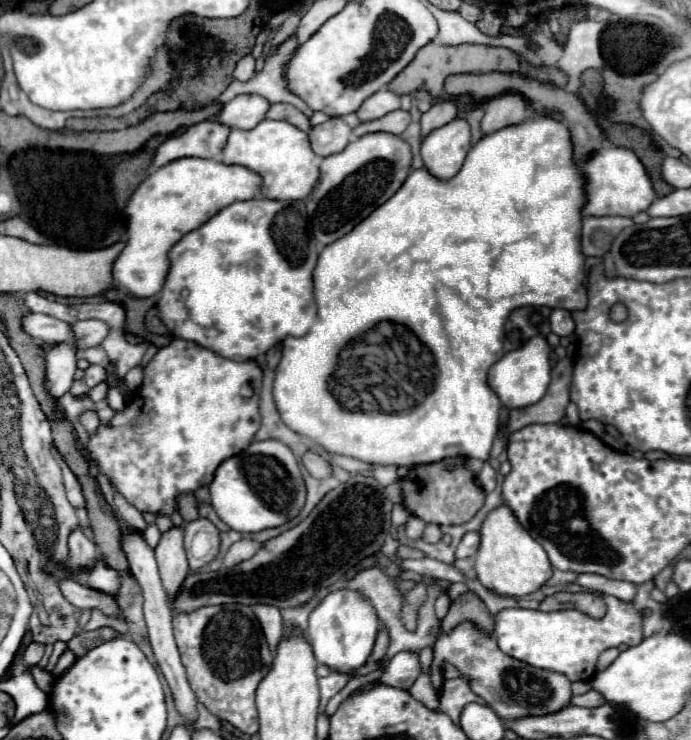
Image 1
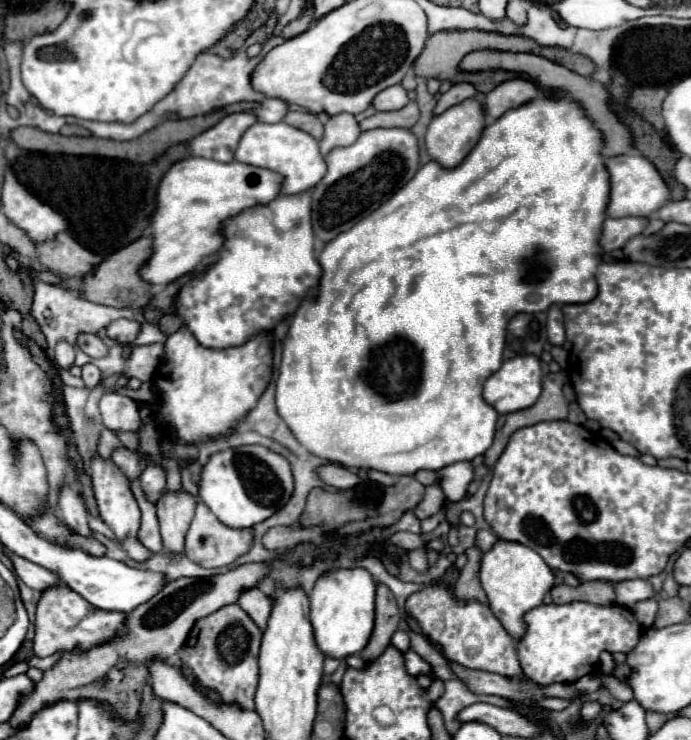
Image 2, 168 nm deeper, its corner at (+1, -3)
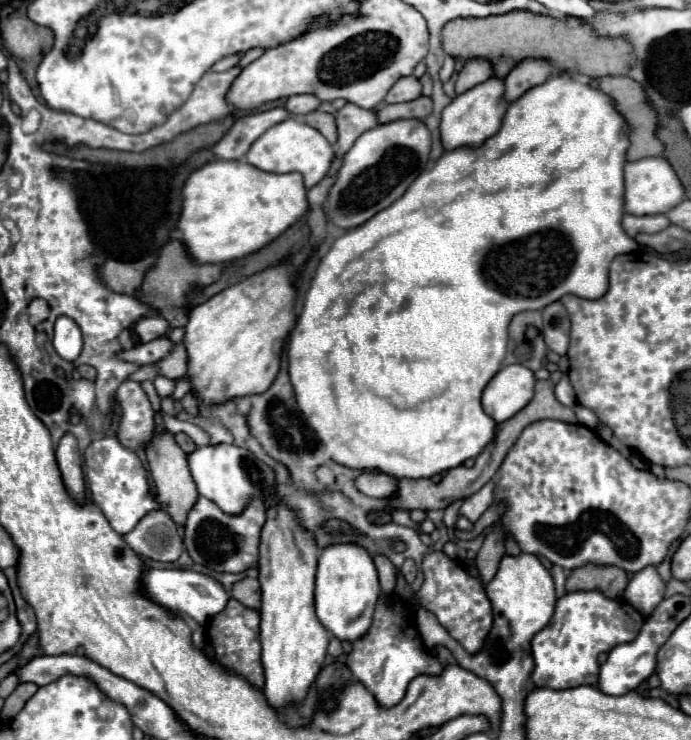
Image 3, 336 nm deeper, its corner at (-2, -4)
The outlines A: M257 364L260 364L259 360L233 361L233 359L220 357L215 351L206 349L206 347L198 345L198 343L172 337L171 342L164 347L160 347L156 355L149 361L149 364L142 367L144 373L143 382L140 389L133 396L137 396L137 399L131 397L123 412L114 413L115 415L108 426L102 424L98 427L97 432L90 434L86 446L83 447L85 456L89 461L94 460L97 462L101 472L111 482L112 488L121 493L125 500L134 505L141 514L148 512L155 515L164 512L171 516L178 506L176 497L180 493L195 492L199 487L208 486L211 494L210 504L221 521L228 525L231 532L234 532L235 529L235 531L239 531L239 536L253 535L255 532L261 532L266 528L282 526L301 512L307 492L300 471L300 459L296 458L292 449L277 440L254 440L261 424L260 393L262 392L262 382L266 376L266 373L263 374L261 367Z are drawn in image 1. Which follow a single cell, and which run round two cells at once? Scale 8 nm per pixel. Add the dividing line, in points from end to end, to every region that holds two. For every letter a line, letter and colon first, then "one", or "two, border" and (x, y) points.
A: two, border (253, 440), (242, 451), (226, 458), (214, 470), (208, 486)

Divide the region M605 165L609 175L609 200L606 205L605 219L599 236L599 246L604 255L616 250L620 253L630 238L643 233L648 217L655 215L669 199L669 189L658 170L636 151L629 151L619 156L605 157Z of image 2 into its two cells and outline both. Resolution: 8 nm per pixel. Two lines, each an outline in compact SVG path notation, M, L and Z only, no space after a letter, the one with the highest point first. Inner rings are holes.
M631 150L627 154L605 157L605 165L610 184L609 200L605 211L607 217L650 217L670 200L668 186L654 164L636 151Z
M605 217L599 236L599 246L604 255L616 250L620 253L621 248L626 245L630 238L636 237L637 234L643 233L647 226L648 217Z

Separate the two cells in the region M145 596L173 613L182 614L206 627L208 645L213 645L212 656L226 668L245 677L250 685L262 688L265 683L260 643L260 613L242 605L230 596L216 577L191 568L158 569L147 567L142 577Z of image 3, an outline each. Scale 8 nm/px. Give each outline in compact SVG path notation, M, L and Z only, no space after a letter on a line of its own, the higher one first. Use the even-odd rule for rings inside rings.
M147 567L143 573L142 584L145 596L150 600L205 627L208 626L210 619L215 618L215 615L225 609L231 597L229 589L216 577L191 570L191 568L154 569Z
M230 597L225 609L215 618L208 621L206 626L208 645L213 645L212 656L226 668L245 677L250 685L262 688L265 683L264 668L262 664L262 645L260 643L260 613L242 605L237 599Z

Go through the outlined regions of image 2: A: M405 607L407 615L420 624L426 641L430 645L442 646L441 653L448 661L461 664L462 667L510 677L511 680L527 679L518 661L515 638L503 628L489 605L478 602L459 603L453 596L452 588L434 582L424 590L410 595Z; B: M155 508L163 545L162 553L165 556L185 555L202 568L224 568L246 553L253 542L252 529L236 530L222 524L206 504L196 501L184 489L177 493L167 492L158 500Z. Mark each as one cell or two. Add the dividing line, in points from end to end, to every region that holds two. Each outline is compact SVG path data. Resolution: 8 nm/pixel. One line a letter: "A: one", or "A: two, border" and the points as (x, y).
A: one
B: two, border (198, 502), (195, 505), (193, 517), (184, 537), (183, 554)

